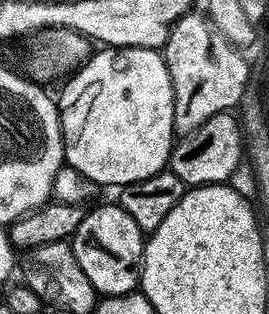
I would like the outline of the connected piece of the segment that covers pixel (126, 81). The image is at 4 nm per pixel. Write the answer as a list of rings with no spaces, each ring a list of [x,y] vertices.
[[[106,47],[105,49],[98,50],[95,50],[90,58],[69,76],[68,79],[71,79],[62,87],[62,96],[57,96],[58,120],[62,126],[62,153],[65,166],[84,173],[84,177],[91,179],[95,185],[107,183],[108,186],[114,187],[113,189],[121,189],[127,183],[144,181],[144,177],[152,177],[169,164],[170,152],[176,142],[172,81],[166,68],[165,58],[153,47]]]

